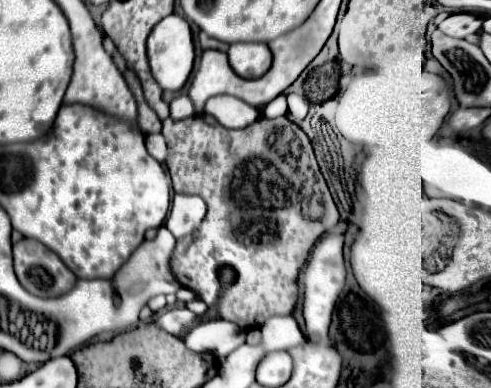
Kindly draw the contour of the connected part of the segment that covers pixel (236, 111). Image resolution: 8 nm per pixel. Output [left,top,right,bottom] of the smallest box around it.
[207,96,253,128]

